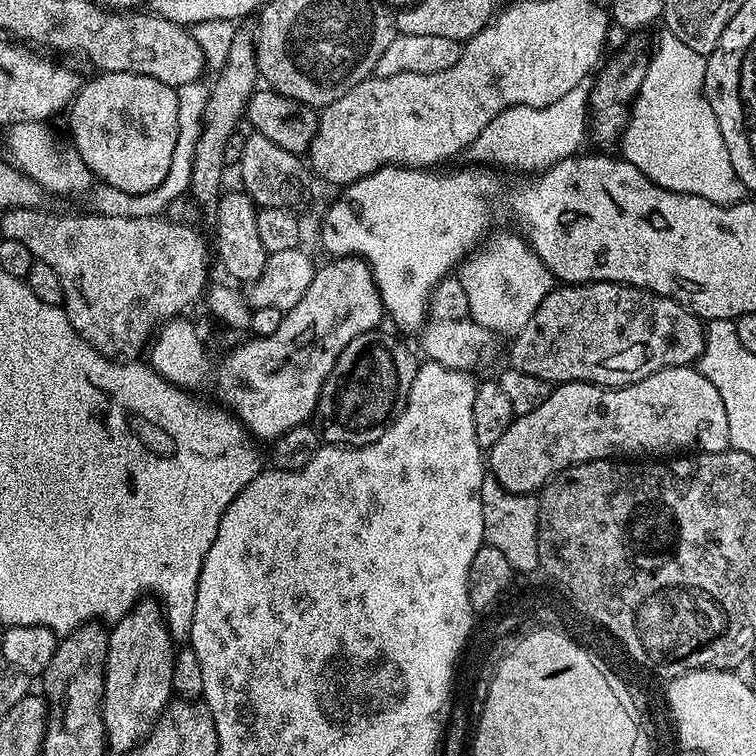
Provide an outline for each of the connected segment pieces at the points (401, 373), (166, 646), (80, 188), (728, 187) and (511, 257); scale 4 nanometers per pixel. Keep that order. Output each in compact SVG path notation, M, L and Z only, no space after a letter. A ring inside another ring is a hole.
M384 330L358 334L338 354L338 362L334 362L334 370L330 370L320 391L314 424L321 441L325 445L359 446L382 438L408 405L417 367L418 360L412 357L411 350L402 341L387 336Z
M145 598L133 606L132 611L125 614L121 620L111 625L108 634L108 654L106 656L106 674L104 675L104 701L100 713L104 719L104 738L109 753L130 753L139 747L157 720L165 712L173 699L172 679L174 678L174 662L178 648L168 631L168 622L164 609L156 598Z
M42 120L7 125L3 129L7 159L16 165L18 171L40 185L45 193L57 192L60 196L80 196L88 191L91 193L94 188L92 171L88 169L86 162L82 162L75 147L67 143L64 145L48 127L49 125Z
M664 34L652 57L647 57L642 86L630 105L628 124L620 133L619 155L638 166L650 182L666 190L701 196L712 204L738 204L745 199L746 189L734 172L726 142L722 142L718 118L714 118L714 110L710 110L710 102L704 97L705 63L705 57L690 50L686 42L678 42L678 38Z
M515 231L495 232L479 245L478 250L468 253L459 265L458 275L470 301L470 319L497 334L515 334L534 318L534 310L542 306L554 287L554 277L523 235Z

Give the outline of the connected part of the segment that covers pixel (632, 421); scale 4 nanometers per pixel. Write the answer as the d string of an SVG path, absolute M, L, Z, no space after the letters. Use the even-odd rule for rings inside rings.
M641 382L639 384L626 384L622 388L606 388L602 384L562 384L553 387L548 396L530 414L518 416L513 420L510 430L494 442L494 446L487 449L486 464L490 469L491 479L497 480L507 492L522 492L525 494L535 493L544 487L553 476L557 476L563 468L568 468L571 464L581 464L587 460L606 460L616 458L640 458L645 452L648 458L664 458L667 452L672 454L684 454L689 450L699 450L700 452L727 452L730 448L730 422L726 422L726 406L722 406L722 394L714 390L714 386L707 382L700 384L652 384L656 382Z

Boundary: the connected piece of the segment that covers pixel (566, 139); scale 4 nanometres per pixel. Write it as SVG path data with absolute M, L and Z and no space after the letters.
M587 83L574 86L574 90L569 90L564 97L558 98L558 102L550 102L550 106L545 108L535 108L534 106L514 106L510 110L502 110L502 114L498 114L498 118L494 118L494 122L490 122L490 126L486 126L486 130L482 130L482 134L478 134L478 138L472 144L470 155L473 156L475 163L480 166L495 166L500 170L508 170L504 168L517 168L520 174L539 174L545 172L550 166L554 166L558 162L562 162L566 158L577 155L581 151L580 148L590 136L590 88Z

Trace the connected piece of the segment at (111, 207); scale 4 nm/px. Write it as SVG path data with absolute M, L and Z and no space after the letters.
M195 80L186 86L176 89L178 98L178 142L174 146L174 158L170 158L170 170L166 178L154 190L146 194L126 194L126 190L118 190L118 186L101 183L95 189L96 204L99 215L110 218L146 218L159 216L170 206L174 198L185 195L190 186L190 172L194 170L194 152L200 138L200 127L204 121L204 111L208 101L209 85Z

